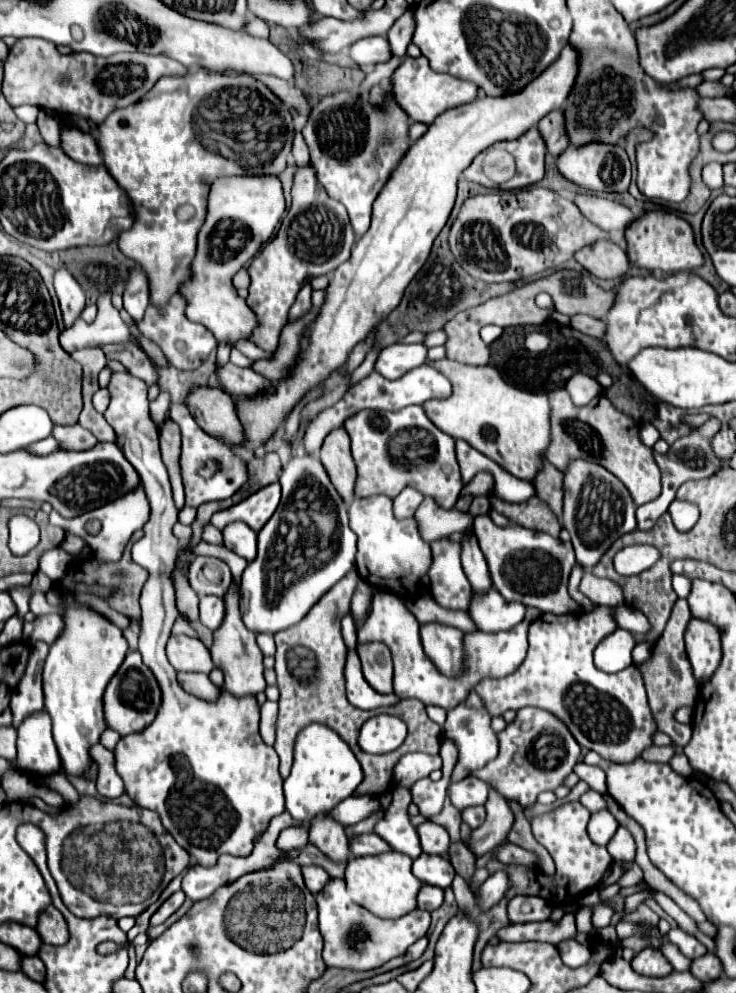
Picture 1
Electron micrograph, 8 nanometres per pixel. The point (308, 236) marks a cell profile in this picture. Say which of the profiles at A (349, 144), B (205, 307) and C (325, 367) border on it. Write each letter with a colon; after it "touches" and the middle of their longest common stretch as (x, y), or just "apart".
A: touches (334, 199)
B: touches (256, 317)
C: touches (346, 260)

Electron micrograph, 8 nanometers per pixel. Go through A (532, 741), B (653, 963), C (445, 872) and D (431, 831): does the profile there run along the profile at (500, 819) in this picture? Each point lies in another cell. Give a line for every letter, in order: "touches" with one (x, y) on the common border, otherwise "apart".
A: touches (499, 791)
B: apart
C: apart
D: apart

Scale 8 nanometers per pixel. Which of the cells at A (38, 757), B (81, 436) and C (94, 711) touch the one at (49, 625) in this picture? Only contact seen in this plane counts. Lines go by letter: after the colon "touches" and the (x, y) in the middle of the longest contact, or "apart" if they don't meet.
A: apart
B: apart
C: touches (61, 633)

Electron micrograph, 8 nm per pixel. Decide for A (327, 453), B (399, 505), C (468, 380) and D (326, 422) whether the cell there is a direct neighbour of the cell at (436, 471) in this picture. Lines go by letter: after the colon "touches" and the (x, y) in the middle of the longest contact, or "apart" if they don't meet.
A: touches (354, 460)
B: touches (412, 487)
C: touches (436, 425)
D: touches (380, 410)

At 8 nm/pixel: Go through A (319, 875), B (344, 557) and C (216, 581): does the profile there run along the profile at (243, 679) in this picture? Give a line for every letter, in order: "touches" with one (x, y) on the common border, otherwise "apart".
A: apart
B: touches (241, 615)
C: touches (228, 590)

